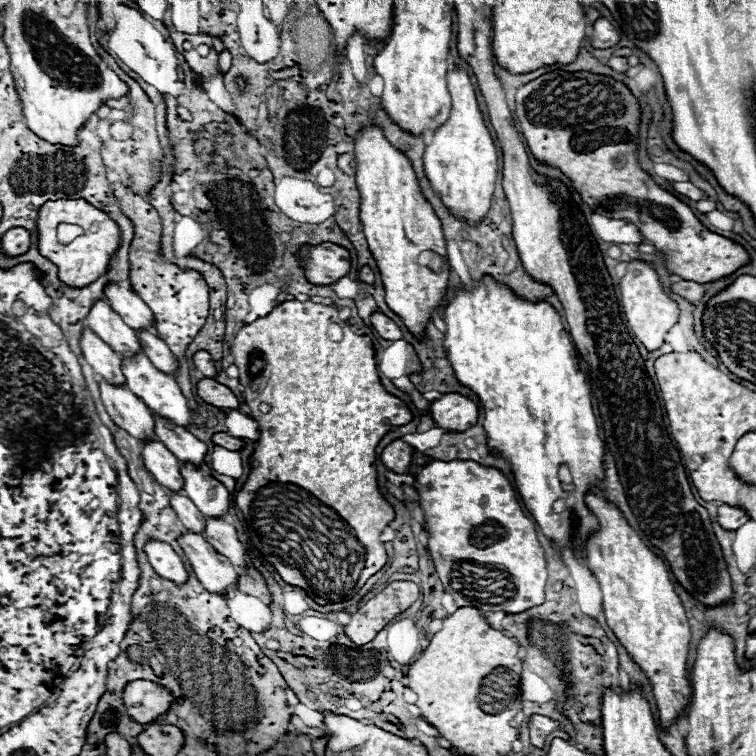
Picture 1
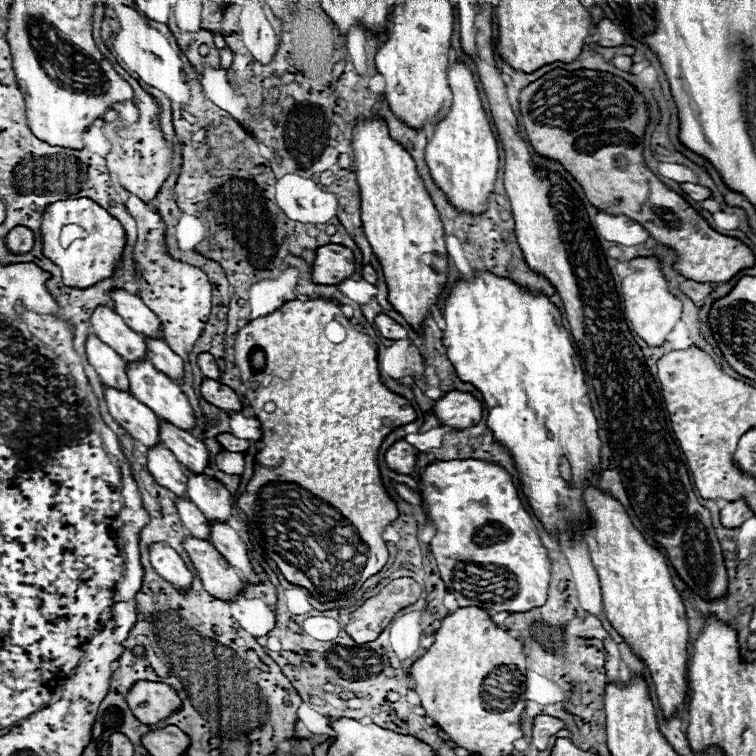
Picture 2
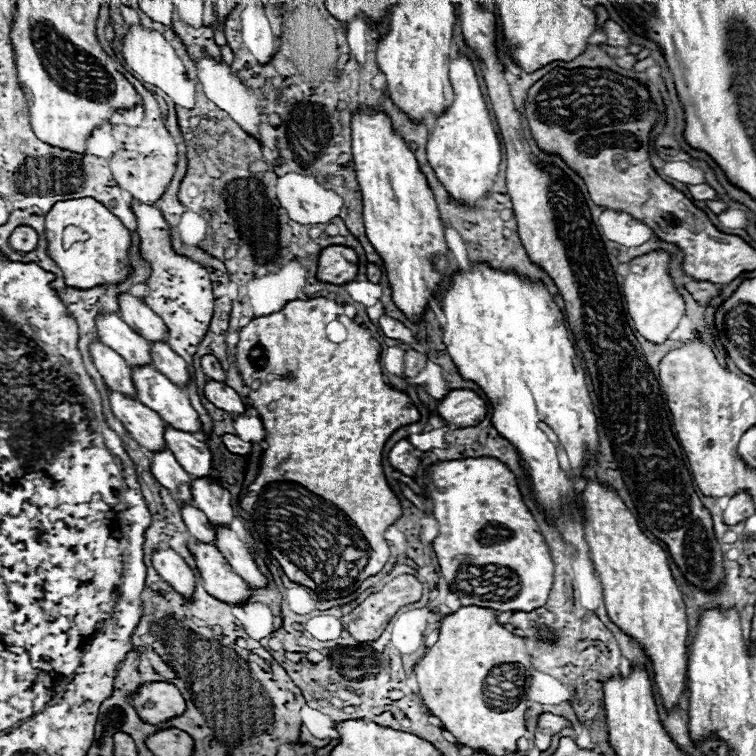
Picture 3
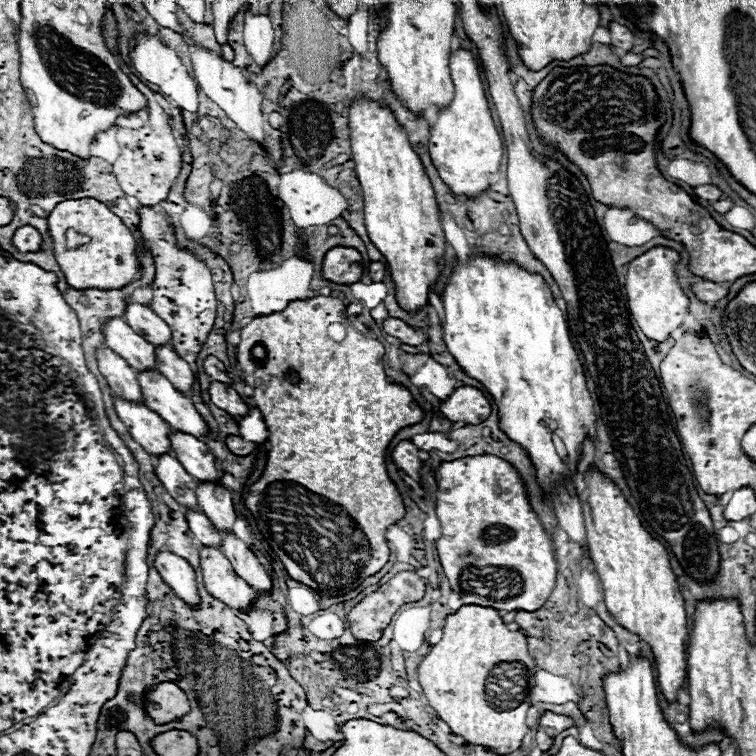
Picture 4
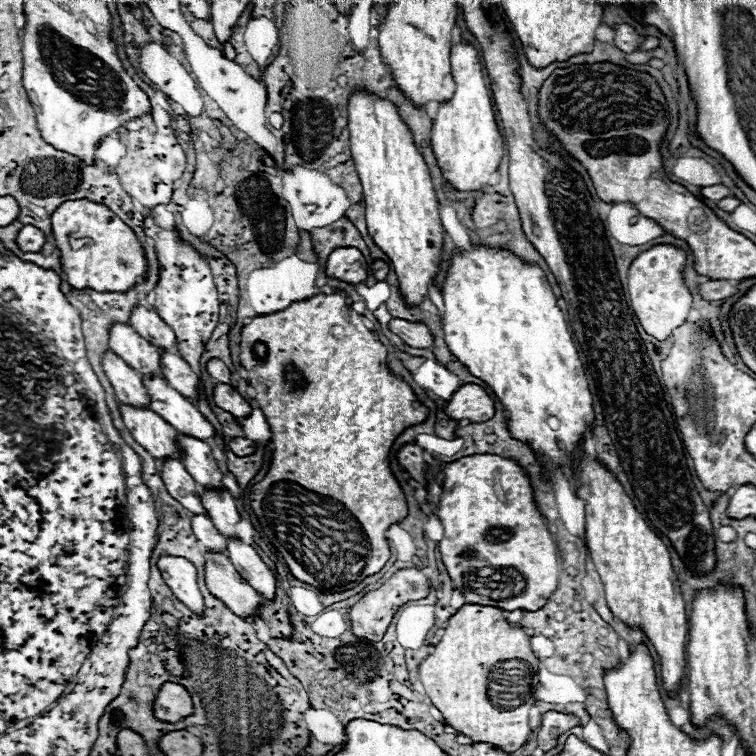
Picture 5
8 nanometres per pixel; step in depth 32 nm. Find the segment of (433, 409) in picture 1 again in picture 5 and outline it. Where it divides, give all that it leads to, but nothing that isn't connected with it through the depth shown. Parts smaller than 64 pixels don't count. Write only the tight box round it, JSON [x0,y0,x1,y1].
[446,384,496,422]

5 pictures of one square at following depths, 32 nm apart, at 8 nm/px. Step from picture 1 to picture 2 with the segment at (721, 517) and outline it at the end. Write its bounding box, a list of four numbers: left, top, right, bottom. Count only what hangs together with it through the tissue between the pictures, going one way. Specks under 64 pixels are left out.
[720,498,752,528]

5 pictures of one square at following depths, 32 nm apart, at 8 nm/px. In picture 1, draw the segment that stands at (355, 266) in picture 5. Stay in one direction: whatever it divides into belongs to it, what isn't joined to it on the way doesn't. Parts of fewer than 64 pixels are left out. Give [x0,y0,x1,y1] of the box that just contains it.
[298,242,350,284]

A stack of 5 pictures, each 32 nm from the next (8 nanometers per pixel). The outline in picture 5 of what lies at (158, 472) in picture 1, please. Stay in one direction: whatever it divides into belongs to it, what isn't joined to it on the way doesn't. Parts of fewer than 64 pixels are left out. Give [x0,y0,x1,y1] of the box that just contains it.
[160,458,208,514]

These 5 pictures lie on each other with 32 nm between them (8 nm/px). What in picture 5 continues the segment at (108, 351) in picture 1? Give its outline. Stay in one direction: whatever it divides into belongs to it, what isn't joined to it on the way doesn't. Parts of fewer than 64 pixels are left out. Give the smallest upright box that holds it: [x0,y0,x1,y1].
[104,352,150,408]

